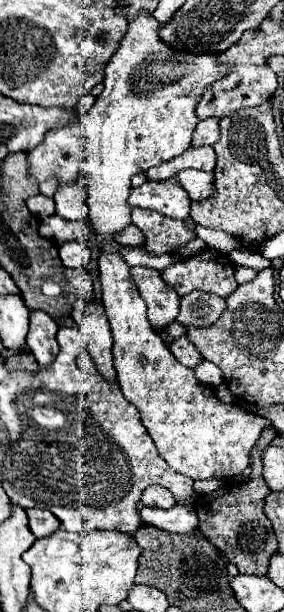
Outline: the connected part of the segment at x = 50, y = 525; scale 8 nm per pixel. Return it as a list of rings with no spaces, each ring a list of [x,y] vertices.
[[[27,509],[27,517],[29,517],[29,529],[37,539],[49,537],[61,527],[61,521],[55,519],[55,515],[47,509]]]

